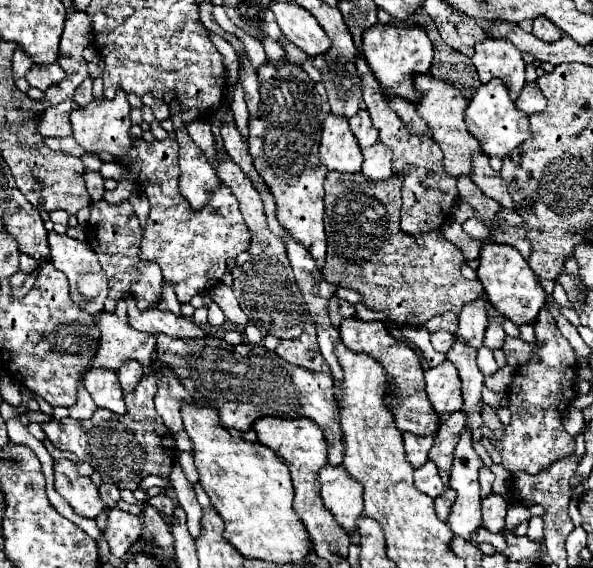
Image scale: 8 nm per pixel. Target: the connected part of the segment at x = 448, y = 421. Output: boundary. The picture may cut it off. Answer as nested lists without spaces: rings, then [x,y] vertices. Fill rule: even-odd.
[[[460,411],[444,417],[440,429],[436,431],[434,445],[430,449],[430,459],[438,465],[440,477],[446,483],[446,487],[448,487],[448,481],[450,481],[454,449],[456,449],[456,443],[460,441],[460,431],[464,429],[464,425],[466,425],[466,417]]]

